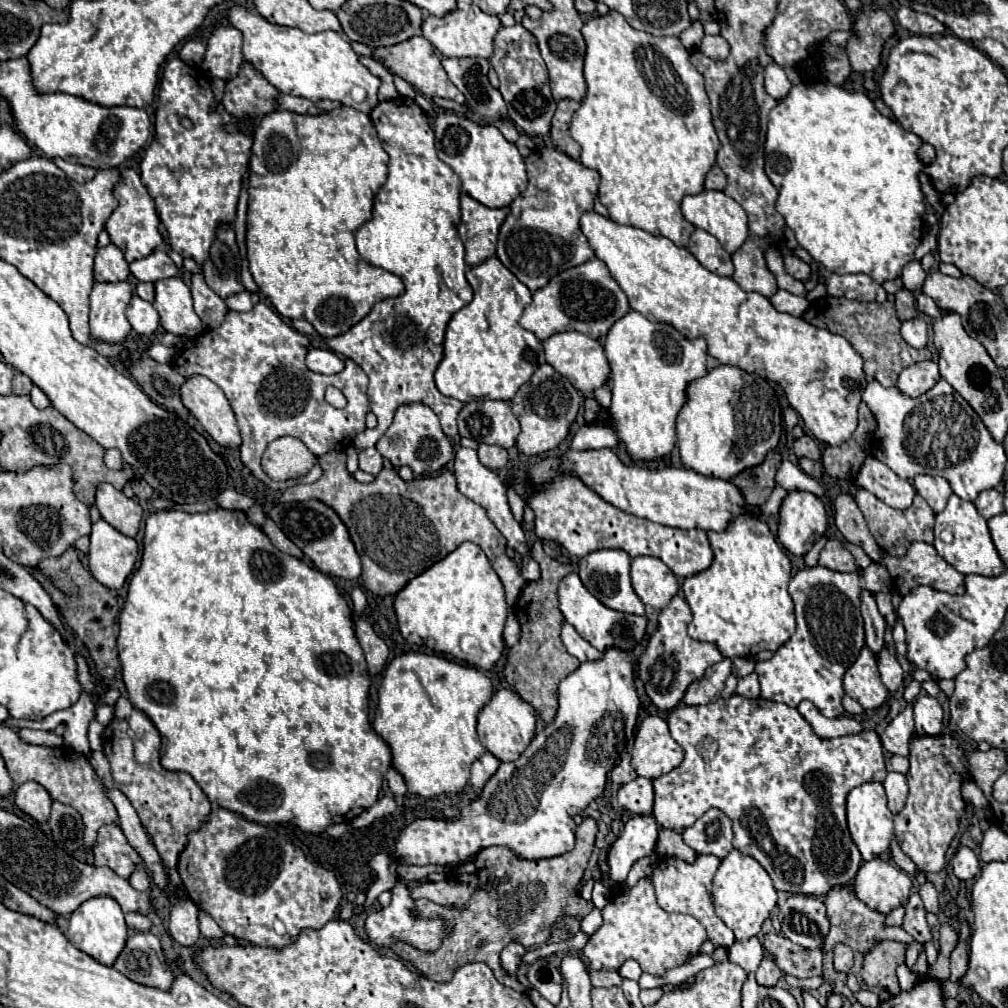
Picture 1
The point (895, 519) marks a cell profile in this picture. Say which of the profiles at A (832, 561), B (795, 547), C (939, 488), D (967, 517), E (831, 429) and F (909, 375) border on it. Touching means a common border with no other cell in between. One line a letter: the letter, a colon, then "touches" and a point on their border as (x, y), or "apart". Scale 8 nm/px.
A: apart
B: apart
C: touches (926, 502)
D: touches (933, 528)
E: apart
F: apart

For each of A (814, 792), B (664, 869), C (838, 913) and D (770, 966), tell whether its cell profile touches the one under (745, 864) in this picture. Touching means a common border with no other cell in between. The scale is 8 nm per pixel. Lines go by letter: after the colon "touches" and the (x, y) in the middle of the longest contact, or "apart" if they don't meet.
A: touches (760, 864)
B: touches (713, 904)
C: apart
D: apart

